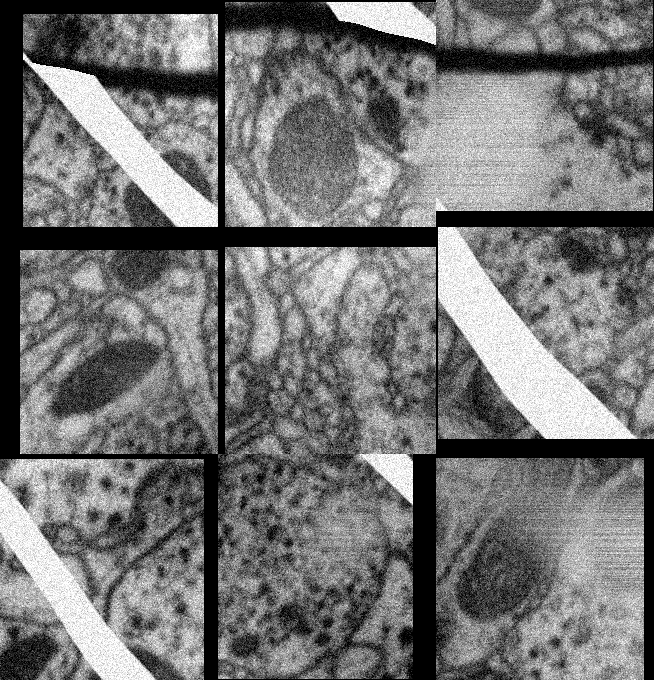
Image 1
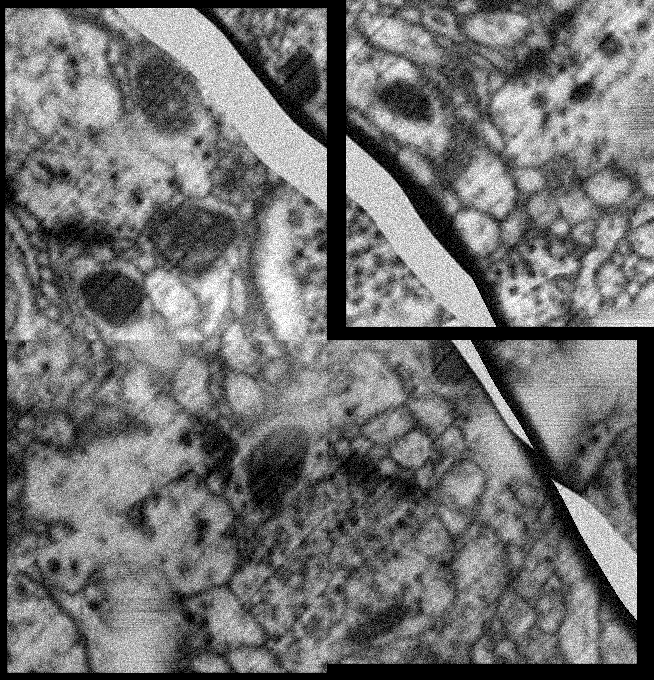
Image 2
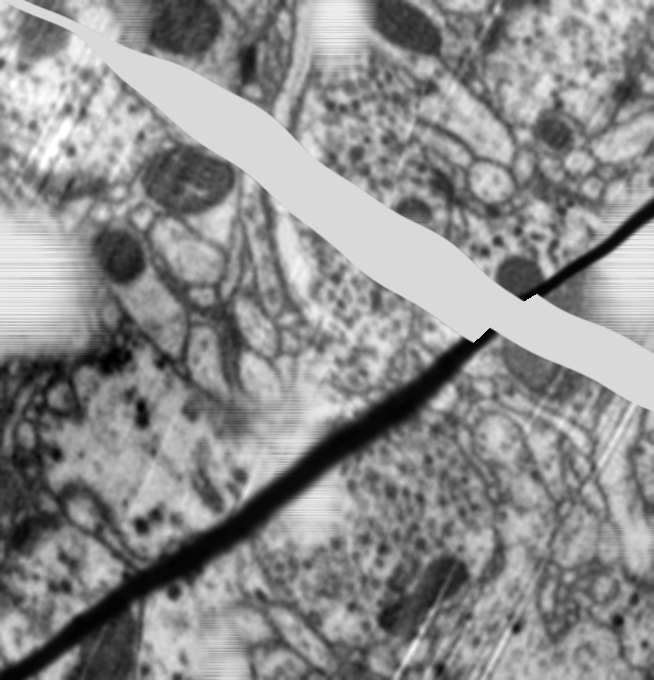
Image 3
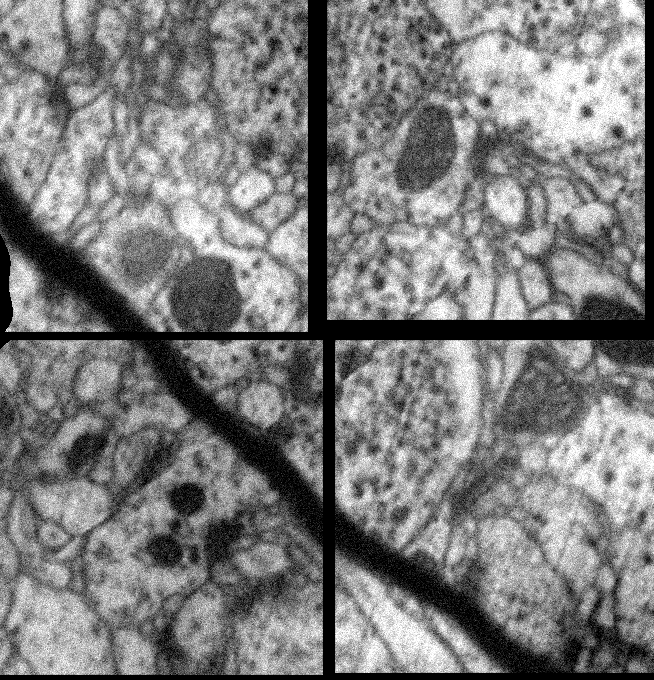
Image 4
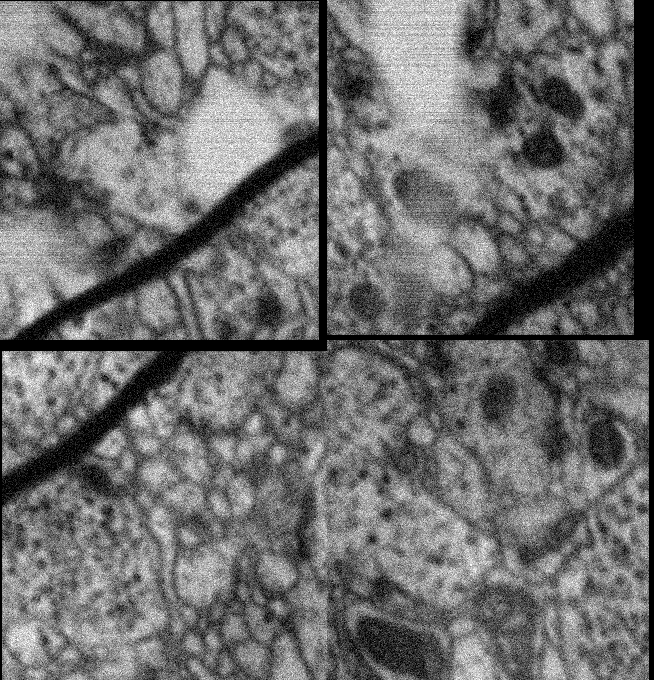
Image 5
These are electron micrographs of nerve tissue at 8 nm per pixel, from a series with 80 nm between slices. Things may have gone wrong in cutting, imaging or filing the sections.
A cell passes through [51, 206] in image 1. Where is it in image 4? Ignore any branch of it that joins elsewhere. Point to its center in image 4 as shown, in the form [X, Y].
[279, 208]

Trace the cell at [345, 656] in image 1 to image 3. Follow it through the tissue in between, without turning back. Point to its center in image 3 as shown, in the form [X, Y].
[251, 626]

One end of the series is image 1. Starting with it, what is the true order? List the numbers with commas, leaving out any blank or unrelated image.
1, 3, 2, 4, 5

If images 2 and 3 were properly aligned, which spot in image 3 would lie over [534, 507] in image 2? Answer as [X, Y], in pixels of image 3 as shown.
[579, 462]

